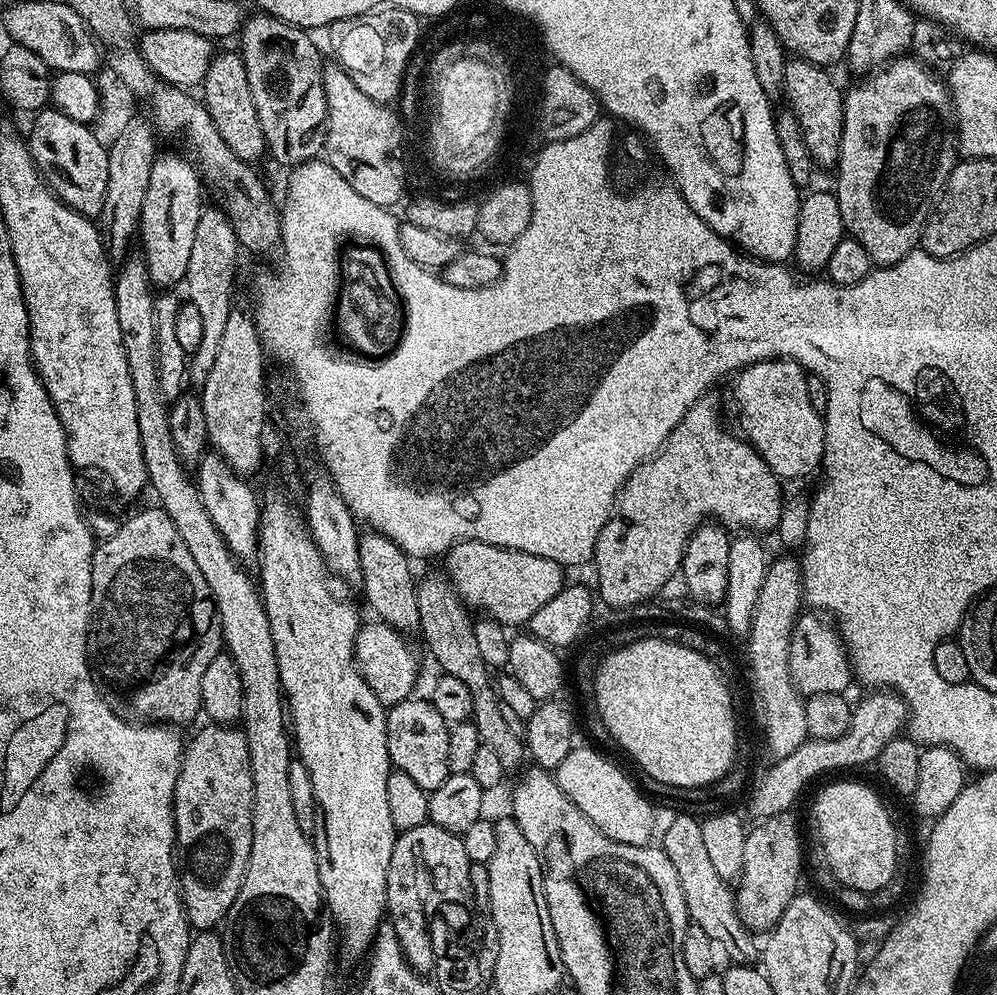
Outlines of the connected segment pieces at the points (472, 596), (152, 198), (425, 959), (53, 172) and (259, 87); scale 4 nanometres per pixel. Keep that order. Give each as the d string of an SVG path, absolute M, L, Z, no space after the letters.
M463 540L446 553L446 575L469 609L481 608L485 617L505 626L527 625L529 618L566 586L565 569L550 558L526 554L513 548L499 548L477 540Z
M187 155L156 156L150 170L145 200L142 202L138 240L144 243L142 259L148 268L148 278L157 289L175 289L184 279L202 209L200 188L202 177Z
M429 822L397 835L386 878L386 916L402 948L404 961L416 972L428 974L435 969L438 948L432 945L432 932L428 929L428 923L436 908L442 907L447 900L467 897L471 893L471 865L463 835L442 830L442 826Z
M45 106L31 117L32 129L26 132L28 149L34 158L40 175L48 182L48 187L56 193L58 199L70 206L78 214L89 218L99 217L102 206L106 202L106 188L109 171L107 170L108 149L95 138L93 129L82 122L74 122L74 118L66 118L57 108Z
M255 15L245 19L238 33L238 51L244 59L267 151L270 156L272 152L278 163L287 166L315 160L323 153L324 137L312 135L319 133L328 119L320 52L305 29L287 24L277 16Z

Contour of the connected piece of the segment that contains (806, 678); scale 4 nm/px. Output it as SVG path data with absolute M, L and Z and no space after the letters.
M812 610L805 611L797 616L790 638L790 674L793 682L796 683L796 689L805 698L814 694L830 694L831 692L844 694L849 691L847 689L848 683L853 683L854 680L852 662L848 659L848 649L831 619L825 618Z

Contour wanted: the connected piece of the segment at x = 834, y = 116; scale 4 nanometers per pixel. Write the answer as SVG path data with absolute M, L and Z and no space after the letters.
M790 58L786 62L784 75L783 99L788 99L794 118L798 118L798 126L802 130L802 138L806 138L806 150L810 150L810 158L817 169L835 169L840 161L840 143L842 142L842 118L844 117L844 92L819 64L811 64L809 60Z

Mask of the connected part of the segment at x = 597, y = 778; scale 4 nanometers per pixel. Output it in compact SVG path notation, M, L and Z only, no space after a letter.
M573 747L566 758L554 769L554 778L558 786L578 806L578 810L602 834L614 838L614 842L622 842L626 846L651 845L654 837L654 814L653 802L647 800L642 793L636 789L636 784L616 764L611 764L603 751L595 747L580 748Z

